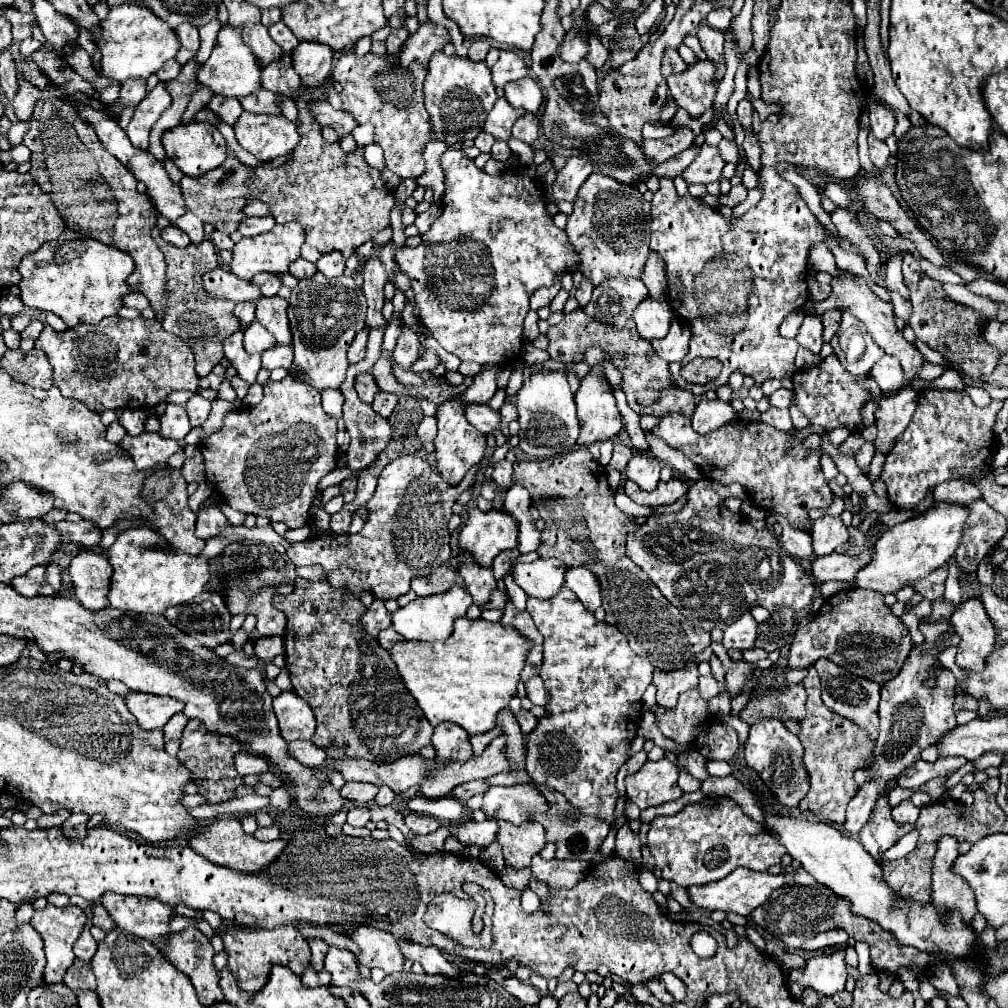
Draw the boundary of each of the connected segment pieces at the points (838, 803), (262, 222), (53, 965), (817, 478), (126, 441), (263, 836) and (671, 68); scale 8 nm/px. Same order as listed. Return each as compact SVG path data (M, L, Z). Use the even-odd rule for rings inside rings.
M811 666L805 680L803 680L805 692L807 692L807 716L799 720L799 740L805 748L803 762L809 772L811 788L805 794L805 798L799 802L801 812L815 812L827 822L845 822L845 806L855 796L857 784L853 780L853 772L857 768L863 768L871 760L871 748L873 740L869 740L867 732L855 724L853 720L847 720L835 712L831 712L821 702L821 688L819 688L819 674Z
M267 214L267 216L261 216L261 218L255 218L255 216L247 218L243 224L239 224L237 230L243 236L255 236L255 234L261 234L261 232L271 230L273 226L275 226L275 218L271 214Z
M47 904L45 910L33 914L31 926L41 934L43 942L45 942L45 956L47 956L45 982L47 982L47 984L63 984L65 972L71 968L71 964L73 964L73 960L75 960L73 944L75 944L75 940L79 938L79 934L81 934L81 930L83 930L85 922L87 922L85 912L83 912L79 906L75 906L75 904L69 904L69 906L63 906L63 908L57 908L57 906L53 906L53 904Z
M667 414L663 416L663 420L653 428L671 448L677 448L681 450L687 458L691 458L699 468L701 472L719 482L719 484L733 484L733 482L739 482L741 486L747 488L747 494L749 498L761 506L763 510L767 512L781 512L789 524L797 530L803 530L803 532L811 532L811 520L805 516L805 510L811 510L811 508L829 508L831 502L833 502L833 492L829 490L825 478L823 478L823 472L821 472L821 464L819 464L819 452L807 452L801 448L801 444L795 444L791 450L787 450L789 446L789 432L779 432L775 430L773 426L767 426L763 422L745 422L745 420L733 420L709 434L703 434L699 436L693 428L691 428L691 422L687 416L683 414Z
M141 432L139 436L125 436L119 446L129 452L139 470L149 470L167 462L173 454L181 452L179 442L161 436L159 432Z
M271 824L271 826L265 826L265 828L257 828L255 830L255 838L257 840L263 840L263 842L267 842L267 840L273 840L273 838L279 838L279 828L275 826L275 824Z
M667 48L667 52L663 54L663 76L669 78L671 74L681 74L687 70L687 62L679 56L677 50L673 48Z

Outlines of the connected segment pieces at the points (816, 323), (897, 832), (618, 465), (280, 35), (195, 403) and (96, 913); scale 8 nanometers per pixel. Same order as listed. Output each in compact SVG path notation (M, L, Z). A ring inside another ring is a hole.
M811 310L809 314L805 314L803 326L795 338L799 342L799 346L819 354L821 344L823 344L823 322L821 322L821 314L817 314L815 310Z
M885 796L879 798L879 804L875 804L871 818L859 832L859 842L863 848L873 856L875 862L881 862L883 852L887 852L901 836L911 832L915 826L913 824L903 824L899 826L891 818L891 808L885 800Z
M615 444L615 448L613 448L613 458L611 458L609 466L615 468L615 470L625 470L627 462L631 460L631 456L633 456L633 450L631 450L629 446L625 446L625 444Z
M283 22L273 24L273 26L269 28L269 34L271 34L271 38L273 38L285 52L293 50L293 48L299 44L299 40L295 40L295 36L291 34L291 30L289 30Z
M195 394L189 402L187 402L187 414L189 414L189 420L191 420L191 426L201 426L207 416L211 412L211 402L205 400L203 396Z
M95 904L93 906L93 924L99 926L101 930L105 930L105 932L111 932L111 930L117 928L115 920L107 914L107 910L101 904Z

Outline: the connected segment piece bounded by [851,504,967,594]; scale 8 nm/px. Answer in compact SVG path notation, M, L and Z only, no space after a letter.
M937 504L927 514L905 520L889 528L875 544L875 554L869 564L865 564L855 580L853 588L871 588L877 592L895 592L909 582L917 582L939 570L955 552L961 542L961 530L967 518L965 506Z

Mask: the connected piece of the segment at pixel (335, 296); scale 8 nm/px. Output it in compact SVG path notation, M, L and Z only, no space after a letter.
M317 272L311 278L299 280L297 288L291 290L287 316L293 332L293 364L307 374L315 388L339 388L345 380L345 372L349 368L347 348L365 326L365 312L365 294L351 276L327 278Z

